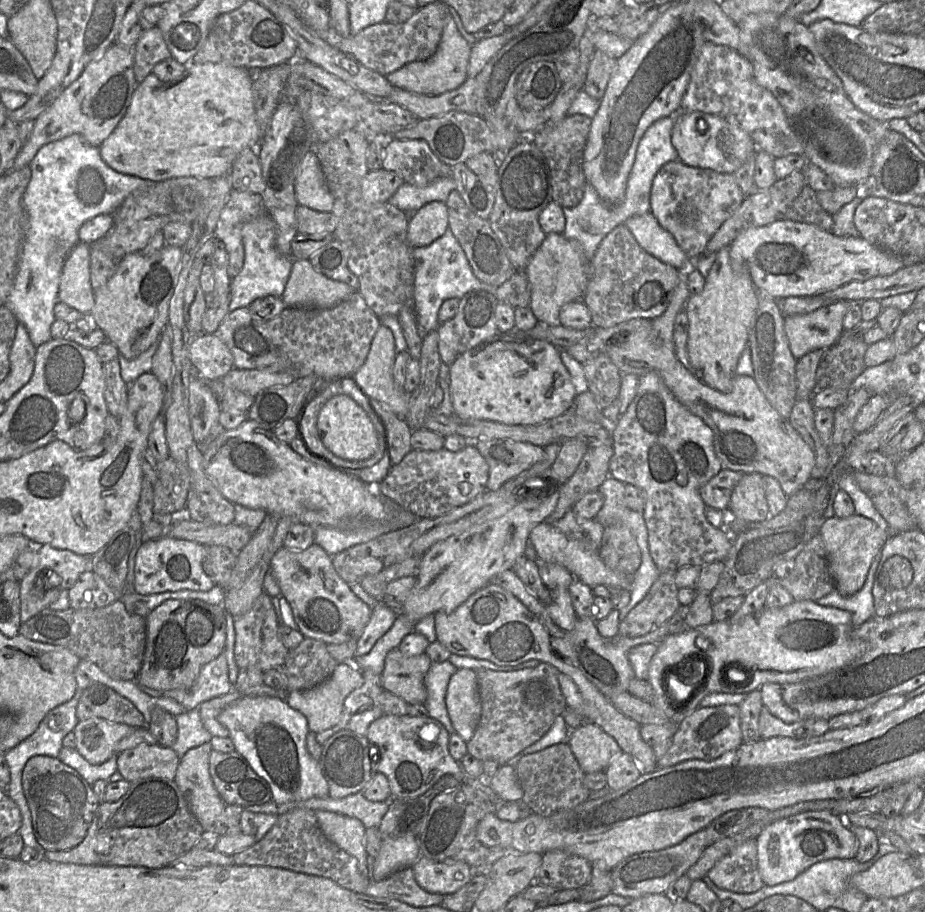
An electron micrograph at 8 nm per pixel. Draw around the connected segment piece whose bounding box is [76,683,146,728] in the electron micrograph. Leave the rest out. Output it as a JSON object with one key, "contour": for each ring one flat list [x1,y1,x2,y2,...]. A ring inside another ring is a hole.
{"contour":[[95,683,83,691,76,716,79,721,102,718,135,728,146,727,143,715,131,701,100,683]]}

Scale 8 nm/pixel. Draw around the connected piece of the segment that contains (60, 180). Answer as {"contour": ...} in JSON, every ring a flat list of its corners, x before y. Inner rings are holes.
{"contour":[[72,134,39,149,28,165,31,178,22,202,27,214,26,230,18,254,13,287,4,304,27,329,37,348,51,338,51,325,56,320,54,307,58,303,60,276,70,250,79,242,78,230,86,221,105,213,113,213,133,191,145,189,154,181,118,173,101,158,98,147,88,144,79,134]]}

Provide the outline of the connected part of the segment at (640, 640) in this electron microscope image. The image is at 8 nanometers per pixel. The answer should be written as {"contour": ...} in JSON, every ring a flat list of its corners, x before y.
{"contour":[[682,606,676,614,665,624,653,632,642,637,627,638,616,635,611,638,602,637,593,618,578,618,574,628,563,638,551,637,551,648,565,661,576,667,591,681,598,690,607,698,622,691,628,691,628,686,635,674,628,660,628,652,631,648,642,644,659,644,666,636,679,632,680,626,685,623,689,606]]}

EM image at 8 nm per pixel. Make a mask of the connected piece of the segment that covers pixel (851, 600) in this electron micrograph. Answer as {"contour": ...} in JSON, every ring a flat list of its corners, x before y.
{"contour":[[881,551,873,559,866,580,856,593,843,596,836,589,816,602,822,606,849,611,853,627,859,626,874,616,874,598,872,593,875,572,881,558]]}

